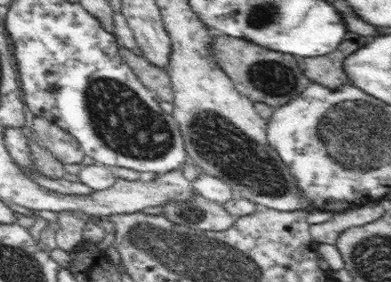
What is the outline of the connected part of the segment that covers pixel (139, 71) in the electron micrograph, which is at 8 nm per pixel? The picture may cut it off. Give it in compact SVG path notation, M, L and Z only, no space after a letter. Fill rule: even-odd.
M119 47L119 55L125 57L125 61L131 63L133 71L135 71L138 79L143 83L143 86L149 90L153 90L159 97L160 101L172 103L173 89L170 75L165 68L159 68L141 56L137 57L132 50L125 47Z

